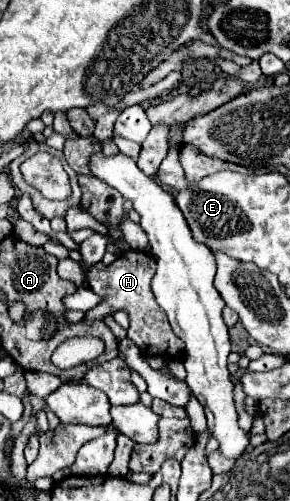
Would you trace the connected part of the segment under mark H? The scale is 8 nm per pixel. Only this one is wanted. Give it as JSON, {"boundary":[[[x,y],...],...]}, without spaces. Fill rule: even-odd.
{"boundary":[[[127,250],[119,254],[119,258],[109,266],[101,262],[97,266],[91,266],[91,270],[87,272],[89,288],[93,292],[99,292],[99,296],[103,296],[103,302],[95,306],[93,310],[89,310],[85,314],[85,320],[101,320],[103,316],[115,310],[127,310],[130,320],[127,337],[139,346],[139,350],[143,350],[143,356],[167,356],[169,354],[171,358],[179,358],[183,356],[185,348],[179,348],[181,340],[173,334],[165,318],[165,312],[157,306],[153,298],[153,292],[151,292],[153,274],[155,274],[153,256],[137,252],[137,250]]]}

